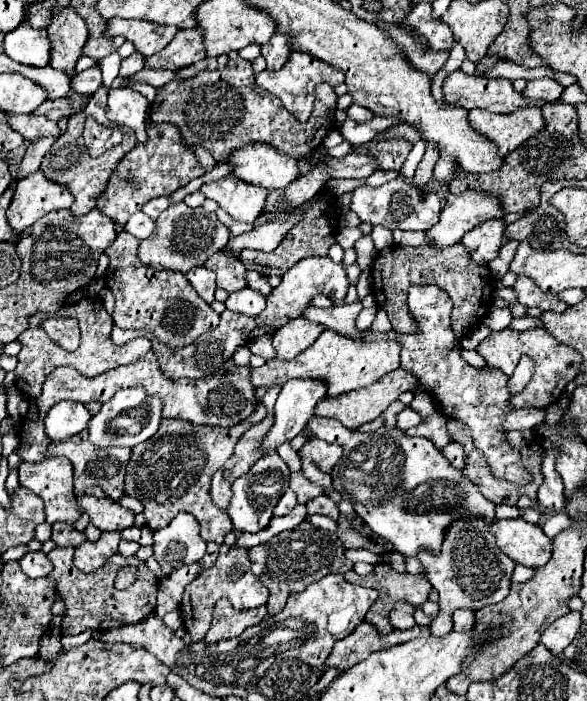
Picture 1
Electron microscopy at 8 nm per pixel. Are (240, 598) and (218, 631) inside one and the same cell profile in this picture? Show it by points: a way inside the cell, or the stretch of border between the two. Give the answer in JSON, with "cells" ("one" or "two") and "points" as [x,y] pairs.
{"cells":"two","points":[[205,639],[212,624],[212,611],[215,604],[221,598],[229,599],[233,608],[240,611],[266,605]]}

